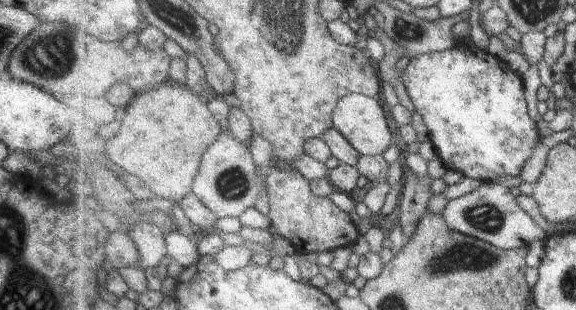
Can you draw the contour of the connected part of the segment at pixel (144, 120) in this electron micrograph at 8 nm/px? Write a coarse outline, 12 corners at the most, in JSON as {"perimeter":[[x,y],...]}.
{"perimeter":[[172,81],[136,94],[107,148],[160,203],[194,189],[222,125]]}

